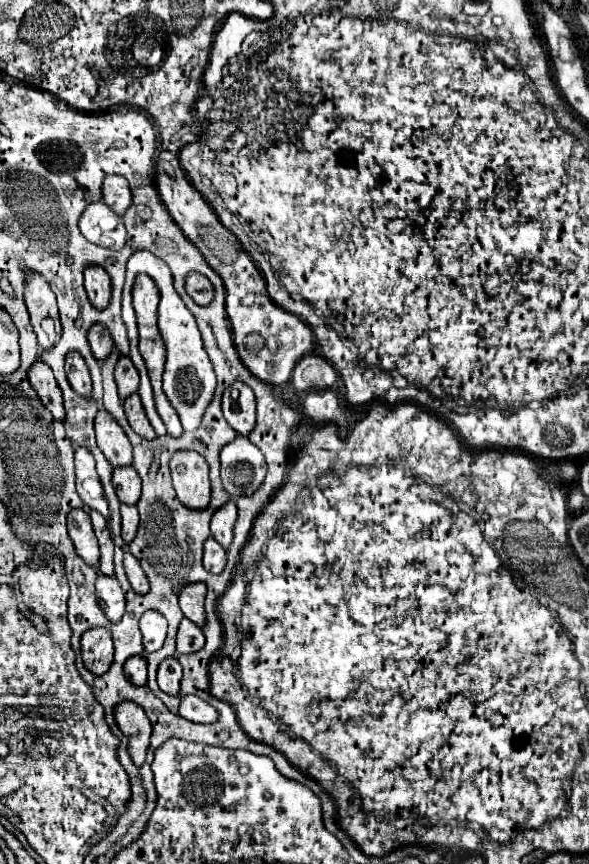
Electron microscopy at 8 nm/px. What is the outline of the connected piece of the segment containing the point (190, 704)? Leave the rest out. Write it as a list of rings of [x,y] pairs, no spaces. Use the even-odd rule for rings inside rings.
[[[181,696],[181,708],[179,708],[179,714],[185,718],[185,720],[191,720],[191,722],[197,722],[197,724],[211,724],[219,718],[219,712],[205,704],[201,698],[197,696]]]

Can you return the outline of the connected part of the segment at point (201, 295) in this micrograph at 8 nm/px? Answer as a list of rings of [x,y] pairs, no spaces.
[[[191,272],[185,278],[185,288],[187,288],[187,294],[195,300],[195,304],[199,304],[199,306],[211,304],[211,300],[213,300],[213,284],[205,276],[201,276],[197,272]]]

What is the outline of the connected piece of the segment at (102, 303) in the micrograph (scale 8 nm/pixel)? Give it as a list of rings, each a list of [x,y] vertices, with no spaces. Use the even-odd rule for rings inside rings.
[[[93,266],[85,270],[85,290],[89,296],[89,302],[97,310],[105,310],[111,302],[111,280],[107,272],[99,266]]]

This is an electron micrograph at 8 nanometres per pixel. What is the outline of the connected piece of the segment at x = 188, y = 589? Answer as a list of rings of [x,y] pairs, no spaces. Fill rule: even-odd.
[[[193,582],[193,584],[185,586],[179,594],[181,612],[185,614],[185,618],[189,618],[199,628],[205,626],[205,608],[203,608],[205,592],[207,592],[207,588],[203,582]]]

